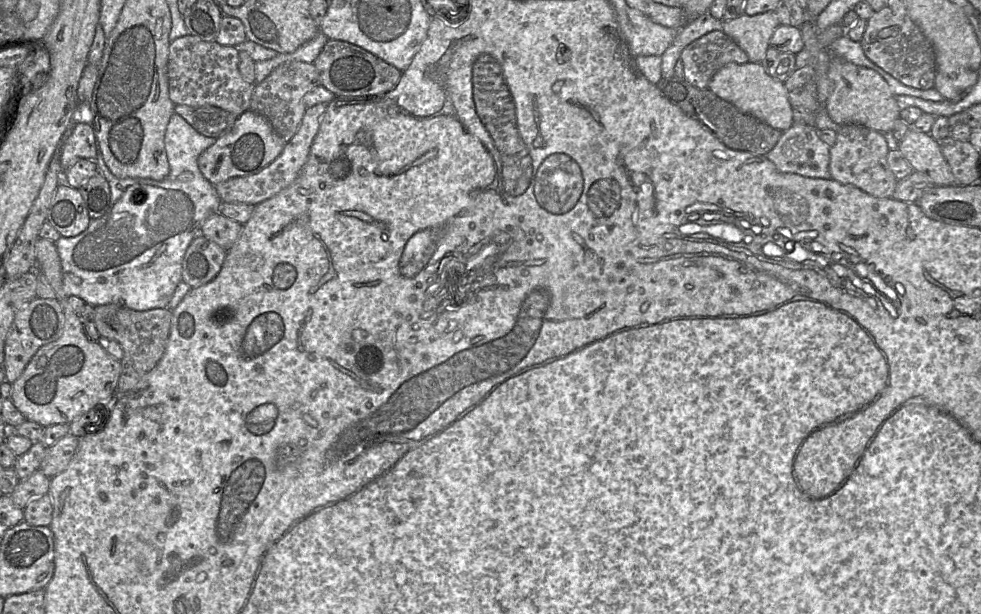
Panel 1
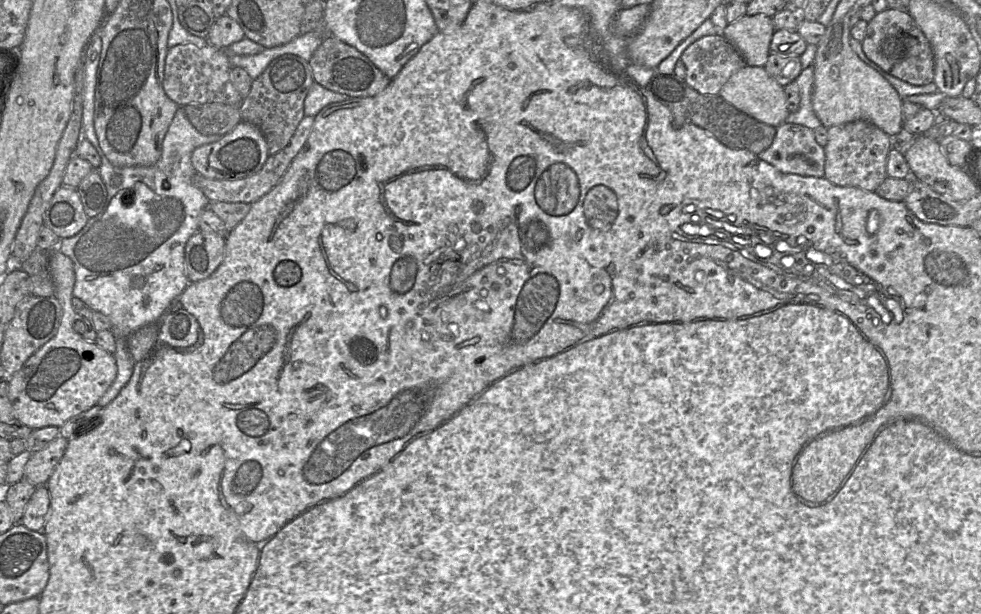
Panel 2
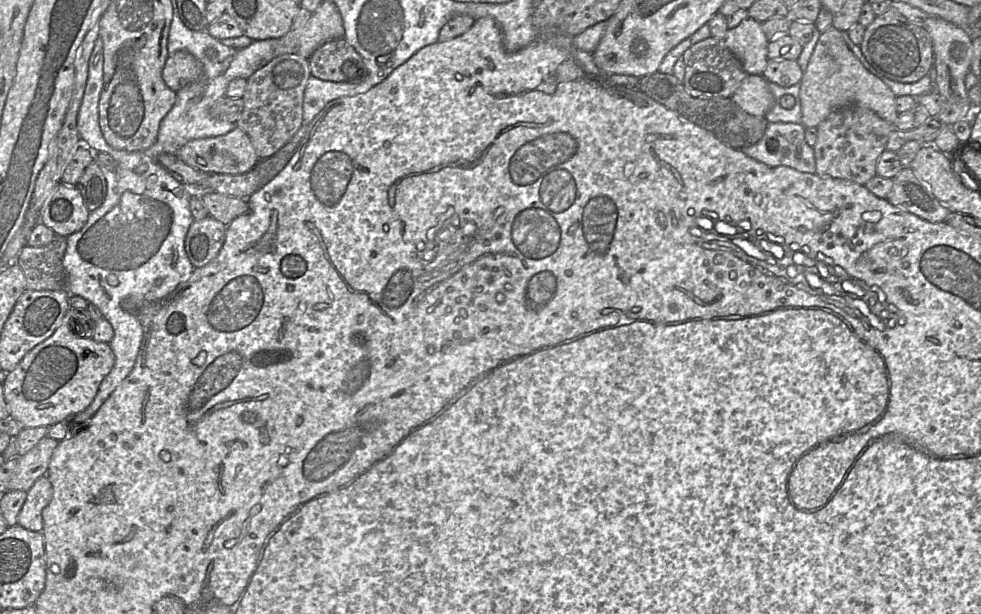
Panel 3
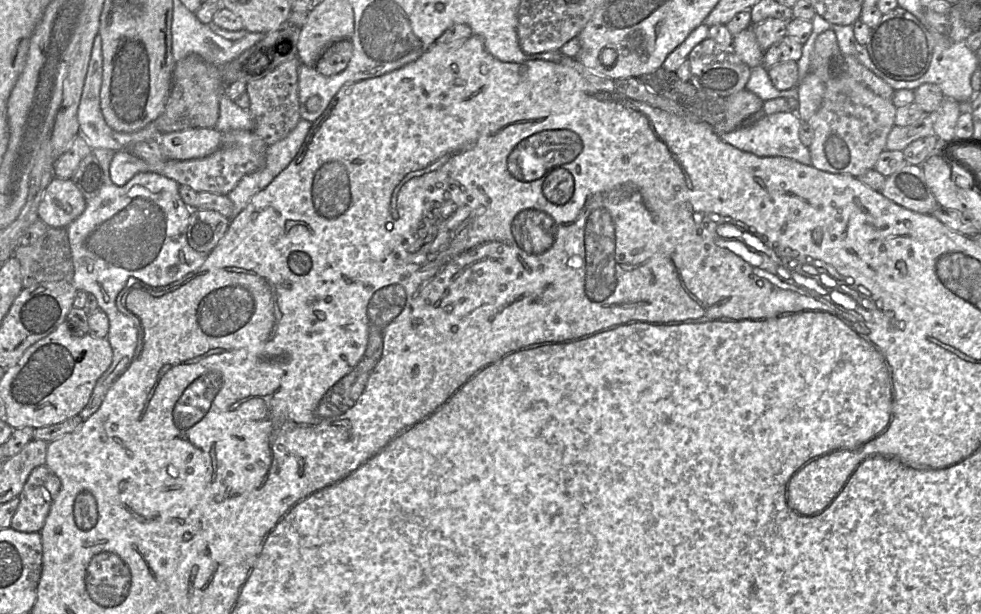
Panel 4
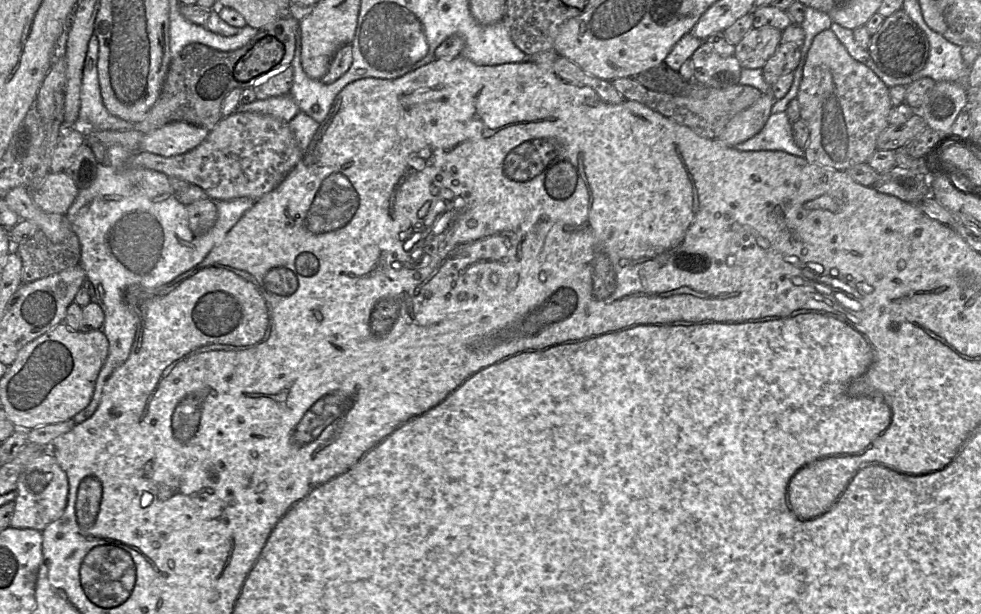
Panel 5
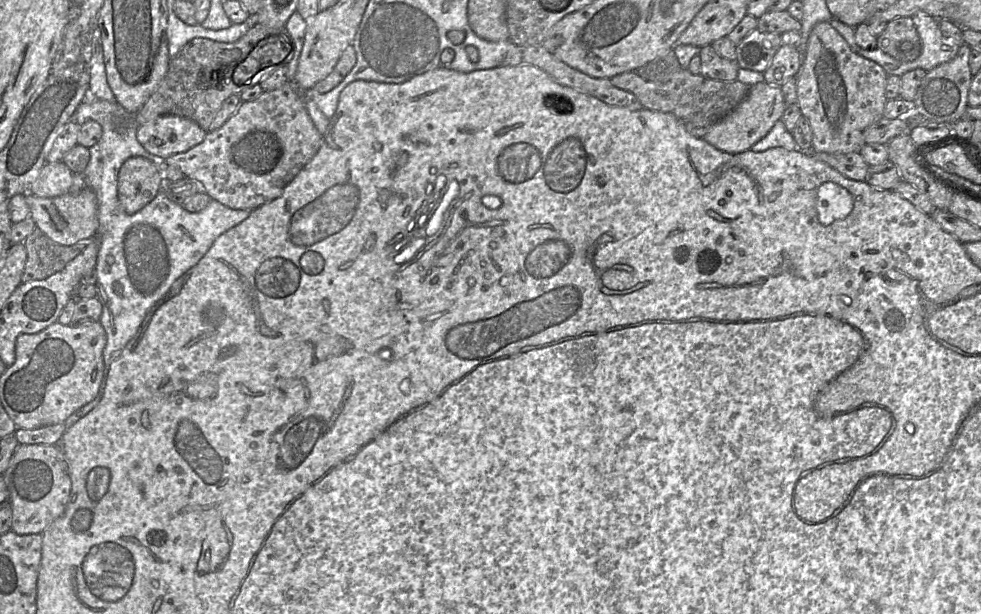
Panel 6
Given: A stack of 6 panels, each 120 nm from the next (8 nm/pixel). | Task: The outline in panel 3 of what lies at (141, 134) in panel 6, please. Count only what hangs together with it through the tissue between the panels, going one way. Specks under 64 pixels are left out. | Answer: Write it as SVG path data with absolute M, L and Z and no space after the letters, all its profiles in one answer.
M238 126L225 135L191 140L176 155L187 165L203 172L229 175L245 174L260 160L250 138Z

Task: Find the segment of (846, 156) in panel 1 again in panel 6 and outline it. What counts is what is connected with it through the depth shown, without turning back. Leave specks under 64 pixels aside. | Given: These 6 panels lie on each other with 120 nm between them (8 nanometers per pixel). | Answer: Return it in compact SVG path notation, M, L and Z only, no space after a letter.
M820 22L811 31L805 47L803 63L798 71L797 104L812 129L811 151L828 154L859 152L864 146L864 131L883 116L887 98L885 70L877 63L853 52L845 39L831 26Z

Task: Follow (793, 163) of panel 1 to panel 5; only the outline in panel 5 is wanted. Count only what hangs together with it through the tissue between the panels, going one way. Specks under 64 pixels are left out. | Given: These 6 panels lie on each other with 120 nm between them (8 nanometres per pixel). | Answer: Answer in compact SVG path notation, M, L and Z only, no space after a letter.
M785 111L772 113L756 135L734 148L739 151L784 151L804 157L804 150L793 139L792 124Z

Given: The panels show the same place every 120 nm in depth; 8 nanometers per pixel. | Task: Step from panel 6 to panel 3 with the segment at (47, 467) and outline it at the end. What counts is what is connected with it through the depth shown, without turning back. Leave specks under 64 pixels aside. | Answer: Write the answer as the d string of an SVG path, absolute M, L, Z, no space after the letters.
M43 475L38 478L27 491L26 501L17 517L18 524L28 530L42 532L42 512L50 502L52 493L52 484L48 476Z

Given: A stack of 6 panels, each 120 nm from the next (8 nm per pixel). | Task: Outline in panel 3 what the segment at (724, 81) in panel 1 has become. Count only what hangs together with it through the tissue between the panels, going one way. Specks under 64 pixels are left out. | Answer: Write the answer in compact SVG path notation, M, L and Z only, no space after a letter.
M747 75L730 98L742 111L757 117L764 117L776 102L763 75Z

